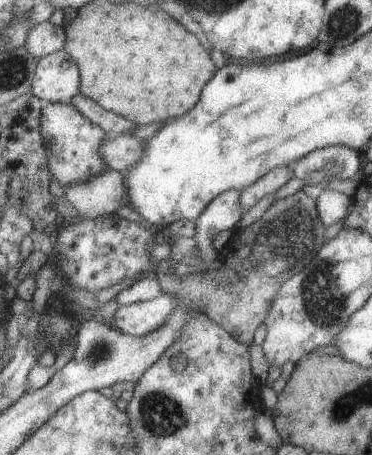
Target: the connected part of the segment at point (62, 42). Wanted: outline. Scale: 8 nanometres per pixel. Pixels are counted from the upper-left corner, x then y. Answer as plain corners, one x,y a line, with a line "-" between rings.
52,21
44,22
30,32
26,47
35,58
41,60
66,48
68,38
67,28

